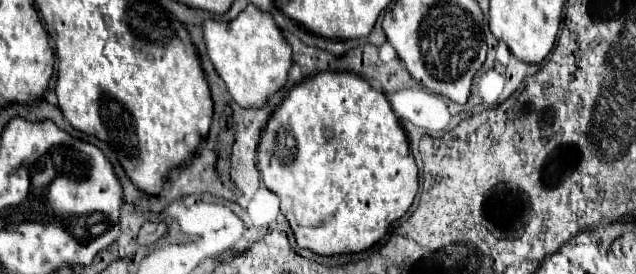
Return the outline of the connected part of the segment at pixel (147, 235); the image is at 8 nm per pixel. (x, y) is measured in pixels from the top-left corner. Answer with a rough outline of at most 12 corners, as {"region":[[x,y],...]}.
{"region":[[148,222],[138,234],[142,246],[166,234],[162,222]]}

